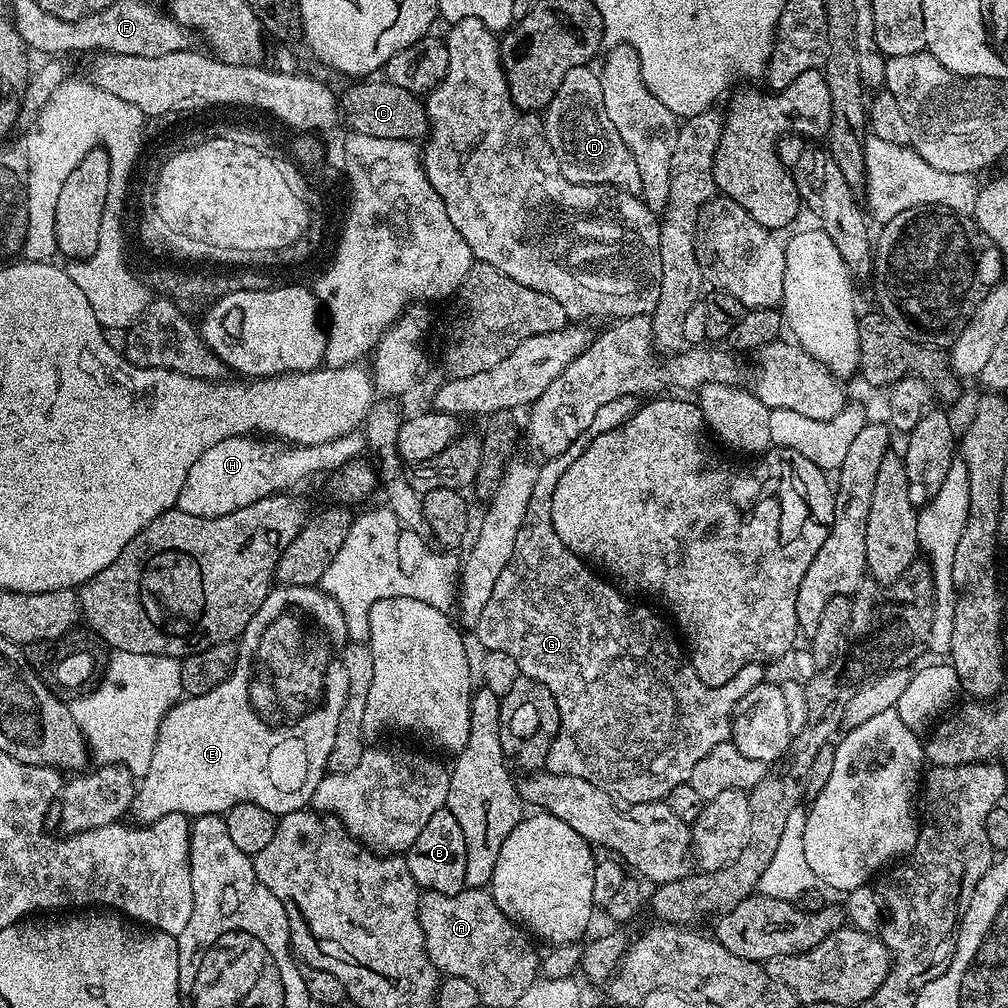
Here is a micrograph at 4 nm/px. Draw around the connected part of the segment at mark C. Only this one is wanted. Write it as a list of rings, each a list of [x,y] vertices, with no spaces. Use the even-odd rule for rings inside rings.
[[[364,78],[339,97],[342,120],[358,134],[370,134],[370,138],[398,138],[420,142],[428,135],[428,110],[425,101],[417,93],[402,90],[383,78]]]

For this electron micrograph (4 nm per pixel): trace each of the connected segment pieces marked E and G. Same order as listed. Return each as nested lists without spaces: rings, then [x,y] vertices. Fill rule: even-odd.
[[[316,586],[273,587],[262,602],[262,606],[258,606],[254,618],[250,618],[244,633],[238,637],[236,664],[230,675],[221,684],[214,686],[210,694],[181,699],[180,703],[175,704],[162,718],[158,738],[154,742],[154,755],[150,758],[150,770],[146,770],[146,774],[139,777],[136,796],[132,799],[131,819],[136,819],[133,821],[141,825],[152,824],[158,818],[175,812],[189,818],[215,816],[229,812],[242,802],[254,802],[254,806],[262,806],[278,818],[307,809],[312,803],[314,790],[318,790],[318,782],[322,782],[322,778],[328,772],[330,750],[334,750],[334,734],[338,734],[338,718],[342,718],[342,710],[346,706],[348,679],[346,679],[343,659],[338,658],[338,653],[347,643],[349,643],[348,627],[344,616],[340,613],[336,601],[327,592]]]
[[[577,442],[572,445],[570,451],[545,459],[544,464],[539,465],[540,473],[534,482],[534,491],[530,493],[530,506],[526,506],[526,518],[516,543],[516,549],[506,566],[506,570],[502,570],[498,583],[494,585],[490,599],[486,601],[486,607],[482,610],[482,618],[478,618],[478,622],[474,625],[474,632],[480,639],[481,649],[510,654],[510,658],[514,658],[514,662],[518,662],[521,676],[529,676],[542,682],[542,686],[546,686],[546,690],[550,690],[550,694],[554,694],[554,698],[558,702],[560,729],[550,746],[550,754],[544,763],[544,768],[547,771],[559,776],[586,778],[586,782],[594,782],[594,786],[611,792],[624,804],[664,802],[674,790],[674,786],[682,786],[688,782],[690,774],[694,774],[694,766],[698,766],[698,762],[702,762],[702,758],[706,758],[706,754],[710,754],[710,750],[714,750],[714,746],[729,743],[732,734],[732,713],[736,711],[736,703],[748,693],[748,684],[752,684],[752,680],[756,680],[756,676],[766,676],[766,672],[756,672],[756,664],[742,666],[742,670],[738,670],[738,674],[734,674],[734,678],[730,678],[730,682],[705,691],[702,682],[696,680],[696,676],[692,675],[692,672],[688,672],[688,669],[682,669],[680,653],[676,651],[675,645],[677,637],[674,635],[669,621],[659,611],[645,612],[643,608],[624,604],[616,592],[605,588],[604,584],[596,584],[596,580],[593,580],[584,568],[580,568],[580,564],[576,564],[576,560],[572,560],[572,556],[568,556],[568,552],[564,552],[564,548],[560,548],[560,540],[556,540],[556,536],[552,536],[552,524],[549,523],[549,503],[554,498],[558,478],[562,478],[562,474],[566,474],[572,457],[582,454],[583,449],[584,444]],[[584,644],[590,644],[590,664],[578,664],[578,662],[586,662],[584,660]]]

